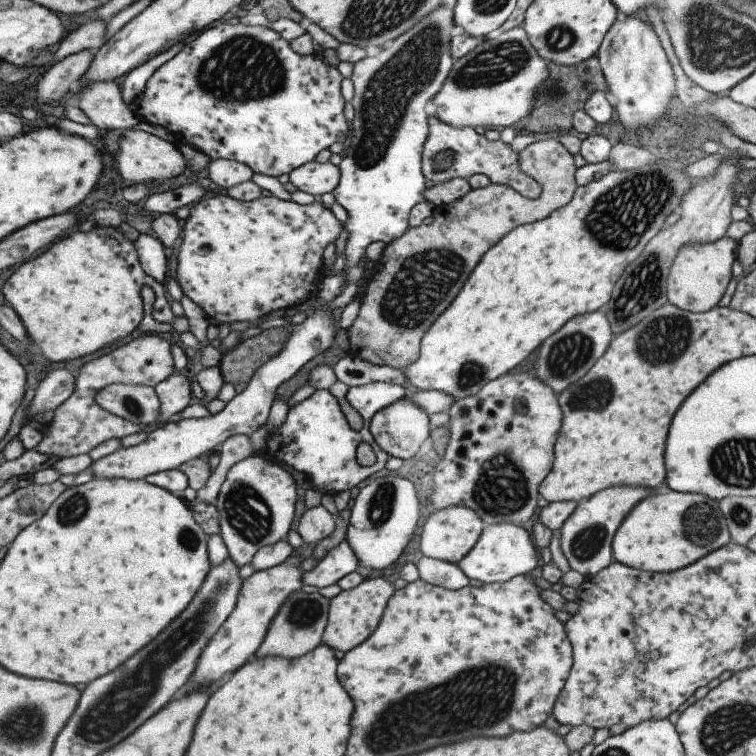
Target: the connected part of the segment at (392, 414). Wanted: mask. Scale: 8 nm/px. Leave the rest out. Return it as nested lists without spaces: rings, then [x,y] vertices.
[[[406,397],[395,400],[393,404],[377,410],[369,422],[369,432],[377,446],[389,457],[407,460],[415,457],[419,446],[427,438],[430,426],[428,424],[427,414],[419,406],[415,406],[411,400]]]

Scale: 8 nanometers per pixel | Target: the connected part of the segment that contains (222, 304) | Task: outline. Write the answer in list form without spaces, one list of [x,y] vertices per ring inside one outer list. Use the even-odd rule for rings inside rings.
[[[229,195],[200,200],[189,209],[181,228],[175,280],[182,294],[197,304],[211,323],[257,322],[272,311],[315,296],[323,273],[324,248],[339,236],[341,229],[342,224],[319,201],[300,205],[273,195],[260,195],[251,201],[238,201]]]

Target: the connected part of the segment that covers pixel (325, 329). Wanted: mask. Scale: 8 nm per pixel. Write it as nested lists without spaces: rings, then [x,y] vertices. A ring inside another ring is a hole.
[[[315,310],[313,314],[307,313],[301,324],[292,325],[287,330],[289,340],[283,346],[283,350],[260,366],[248,383],[238,388],[235,396],[224,403],[224,407],[214,415],[200,419],[181,419],[177,422],[164,422],[155,426],[146,434],[146,439],[141,443],[130,446],[119,446],[114,452],[93,461],[89,470],[94,478],[124,478],[143,479],[145,476],[167,469],[178,469],[180,464],[187,460],[199,459],[215,451],[229,436],[233,434],[250,435],[263,424],[266,424],[268,412],[275,398],[275,388],[289,380],[303,364],[307,364],[311,358],[325,352],[335,336],[333,328],[335,320],[331,312],[327,310]]]

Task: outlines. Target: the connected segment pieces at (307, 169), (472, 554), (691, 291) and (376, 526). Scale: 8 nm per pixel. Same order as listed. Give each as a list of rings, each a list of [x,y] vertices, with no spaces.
[[[313,160],[288,172],[288,182],[296,190],[302,190],[311,196],[321,196],[325,192],[331,192],[337,186],[339,177],[338,166],[329,161],[318,163]]]
[[[511,522],[484,525],[473,548],[457,563],[461,572],[468,580],[477,582],[505,582],[517,575],[527,575],[540,563],[539,550],[529,538],[529,534],[521,527]]]
[[[722,237],[709,244],[685,244],[679,248],[666,278],[666,302],[690,313],[702,313],[717,306],[731,278],[730,266],[736,259],[736,244]]]
[[[397,475],[379,477],[359,490],[350,510],[344,541],[353,550],[359,566],[376,570],[393,564],[405,546],[413,541],[419,518],[419,501],[413,484]]]

